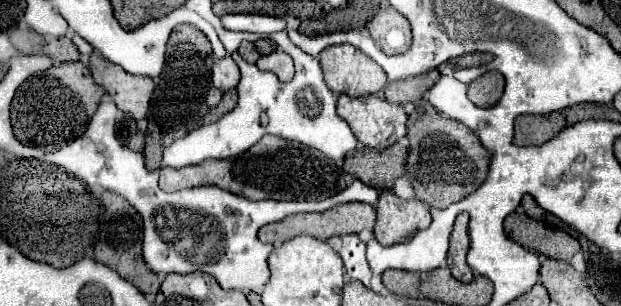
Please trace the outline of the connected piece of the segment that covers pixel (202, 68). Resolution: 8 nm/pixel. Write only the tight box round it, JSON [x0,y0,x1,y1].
[144,25,214,171]

